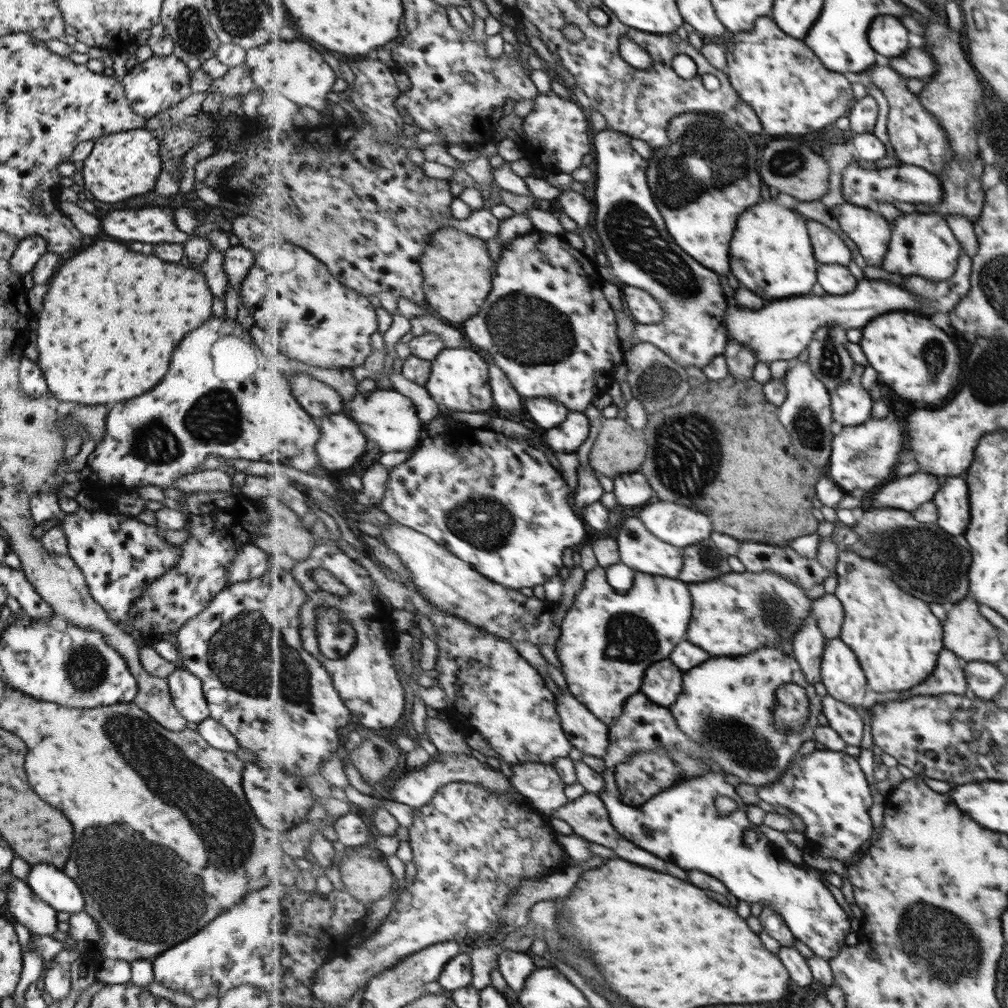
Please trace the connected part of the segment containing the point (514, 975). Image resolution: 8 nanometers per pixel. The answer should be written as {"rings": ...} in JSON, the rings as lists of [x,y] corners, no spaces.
{"rings":[[[505,949],[498,956],[499,971],[512,990],[523,990],[525,980],[537,964],[533,962],[533,955],[529,952],[511,951]]]}

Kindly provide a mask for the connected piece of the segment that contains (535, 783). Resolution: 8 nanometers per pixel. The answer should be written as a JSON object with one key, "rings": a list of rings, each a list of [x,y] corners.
{"rings":[[[524,763],[512,768],[513,785],[538,811],[549,816],[567,806],[566,785],[553,765]]]}

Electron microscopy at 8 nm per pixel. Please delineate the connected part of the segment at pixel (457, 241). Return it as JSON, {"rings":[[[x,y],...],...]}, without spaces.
{"rings":[[[443,227],[430,235],[430,242],[421,254],[427,302],[449,324],[465,322],[478,315],[493,291],[493,258],[485,241],[461,229]]]}

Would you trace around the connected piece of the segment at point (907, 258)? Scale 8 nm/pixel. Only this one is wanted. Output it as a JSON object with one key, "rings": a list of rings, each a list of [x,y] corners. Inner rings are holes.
{"rings":[[[900,213],[893,225],[893,242],[887,255],[887,268],[899,276],[921,276],[931,283],[949,279],[955,271],[957,260],[963,252],[957,239],[953,236],[941,215],[935,213]]]}

